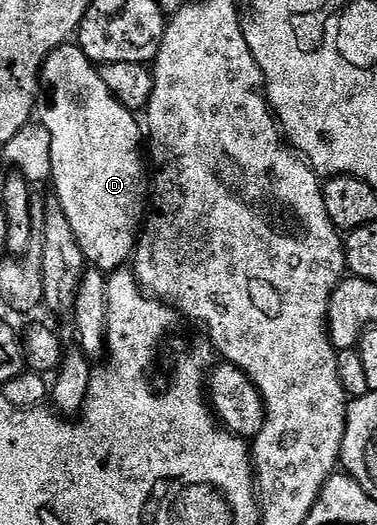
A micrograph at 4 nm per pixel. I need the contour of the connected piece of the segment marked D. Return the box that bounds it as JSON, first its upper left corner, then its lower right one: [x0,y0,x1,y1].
[34,42,146,272]

